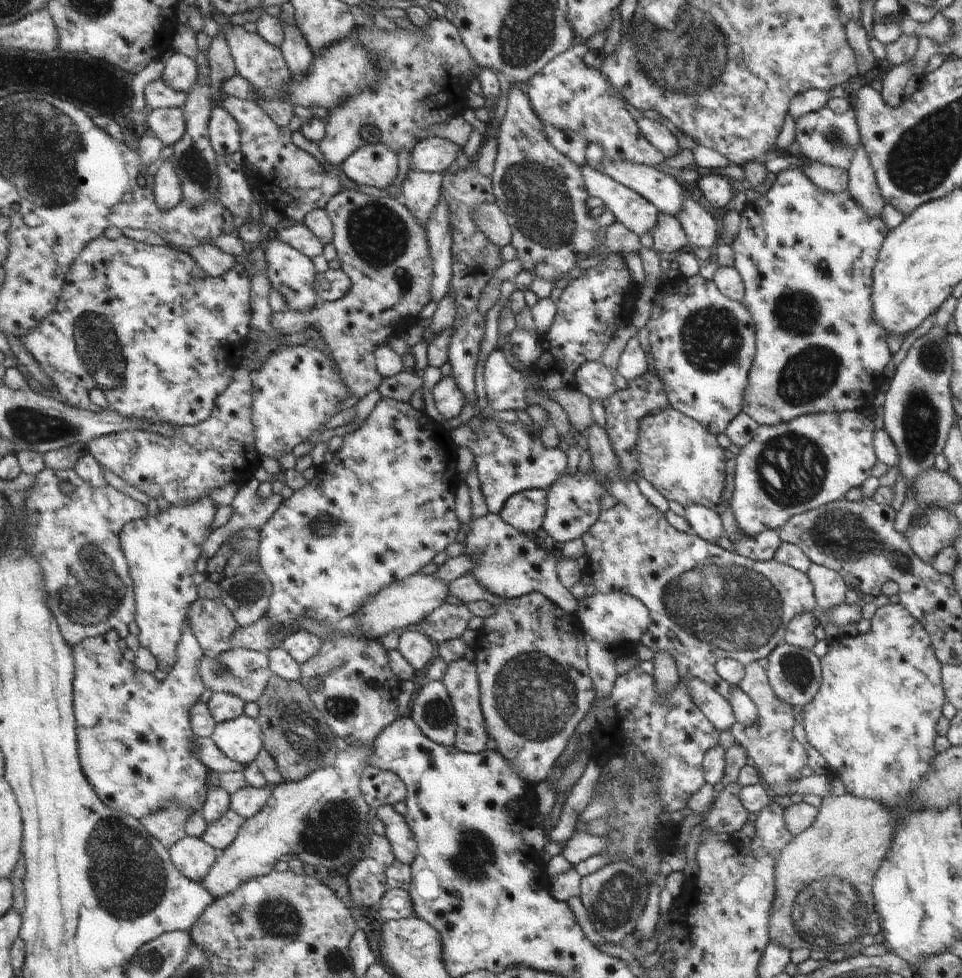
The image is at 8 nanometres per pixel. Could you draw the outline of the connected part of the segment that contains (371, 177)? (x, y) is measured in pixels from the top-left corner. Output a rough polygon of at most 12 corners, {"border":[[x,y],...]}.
{"border":[[367,144],[341,170],[357,186],[395,182],[399,156],[391,144]]}

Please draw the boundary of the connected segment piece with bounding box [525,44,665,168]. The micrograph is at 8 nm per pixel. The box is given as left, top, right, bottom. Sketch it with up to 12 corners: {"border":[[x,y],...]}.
{"border":[[571,46],[525,84],[537,116],[651,168],[641,136],[597,66]]}

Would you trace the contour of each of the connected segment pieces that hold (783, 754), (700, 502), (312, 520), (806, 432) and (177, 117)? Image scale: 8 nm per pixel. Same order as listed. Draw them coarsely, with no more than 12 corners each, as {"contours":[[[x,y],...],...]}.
{"contours":[[[757,662],[737,688],[755,704],[753,726],[729,732],[777,796],[807,766],[793,736],[799,718]],[[671,406],[639,420],[641,476],[683,510],[713,510],[727,458]],[[381,398],[261,530],[335,624],[461,538],[451,432]],[[861,412],[759,426],[729,506],[755,536],[879,462]],[[185,108],[151,110],[147,128],[165,146],[187,132]]]}

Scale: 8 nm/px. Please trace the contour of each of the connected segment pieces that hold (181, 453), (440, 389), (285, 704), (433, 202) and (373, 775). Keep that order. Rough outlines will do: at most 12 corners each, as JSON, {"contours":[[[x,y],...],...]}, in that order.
{"contours":[[[243,362],[209,420],[87,444],[153,500],[191,506],[263,468]],[[453,376],[433,390],[443,420],[457,418],[467,406],[465,392]],[[273,674],[257,704],[285,782],[335,764],[305,684]],[[407,172],[403,204],[427,230],[447,174]],[[365,770],[361,790],[373,812],[407,800],[397,772]]]}

